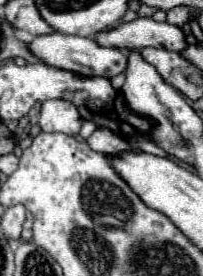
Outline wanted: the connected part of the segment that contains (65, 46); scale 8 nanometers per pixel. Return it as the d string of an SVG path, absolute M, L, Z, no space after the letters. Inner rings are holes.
M51 33L51 35L37 35L33 41L27 45L31 53L45 65L57 67L57 69L67 69L79 75L101 75L101 77L115 77L125 71L127 67L127 53L121 49L111 49L111 47L101 47L95 39L91 37L77 37L77 35L63 35L63 33Z

